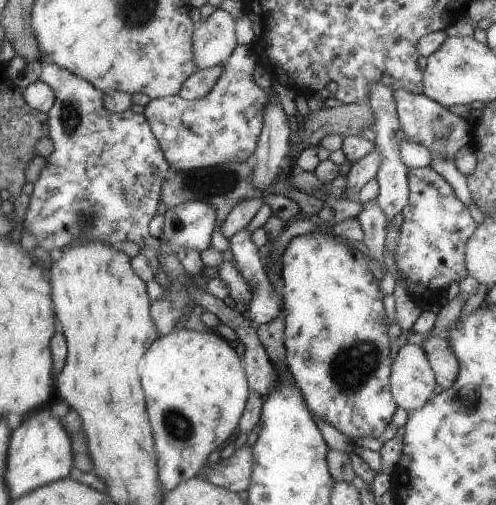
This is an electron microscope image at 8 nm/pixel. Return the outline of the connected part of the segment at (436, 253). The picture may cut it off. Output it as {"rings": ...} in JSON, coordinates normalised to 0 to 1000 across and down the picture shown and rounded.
{"rings":[[[871,333],[825,335],[823,402],[808,414],[815,428],[804,450],[796,521],[821,554],[821,580],[843,608],[863,610],[897,584],[911,560],[927,560],[946,545],[938,501],[944,471],[966,448],[942,406],[917,384],[915,372]]]}

